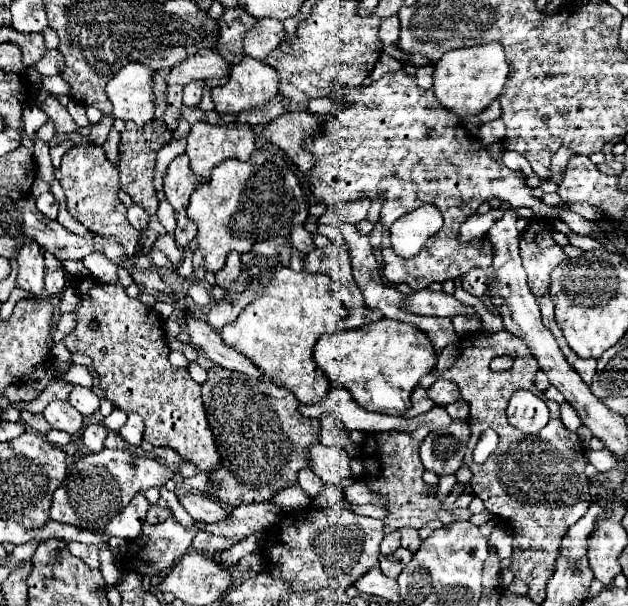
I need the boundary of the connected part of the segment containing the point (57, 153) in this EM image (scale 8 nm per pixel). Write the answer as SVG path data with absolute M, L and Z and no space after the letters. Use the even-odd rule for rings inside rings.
M66 141L64 145L57 145L56 147L50 147L50 157L52 160L53 167L55 169L59 168L64 153L66 153L66 151L70 149L72 145L74 145L72 141Z

